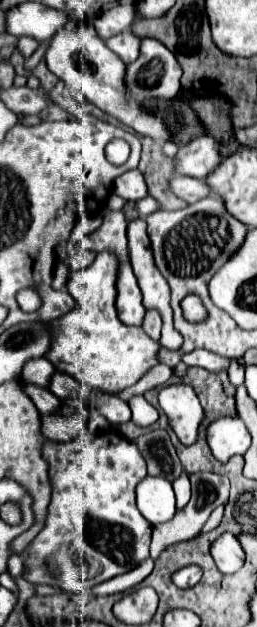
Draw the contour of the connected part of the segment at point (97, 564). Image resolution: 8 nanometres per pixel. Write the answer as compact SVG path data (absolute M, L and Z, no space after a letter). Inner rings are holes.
M86 428L76 440L46 444L52 502L42 532L30 548L26 580L58 586L66 592L90 594L90 588L130 572L150 558L152 524L136 508L136 486L146 476L138 448L114 430L96 434Z

